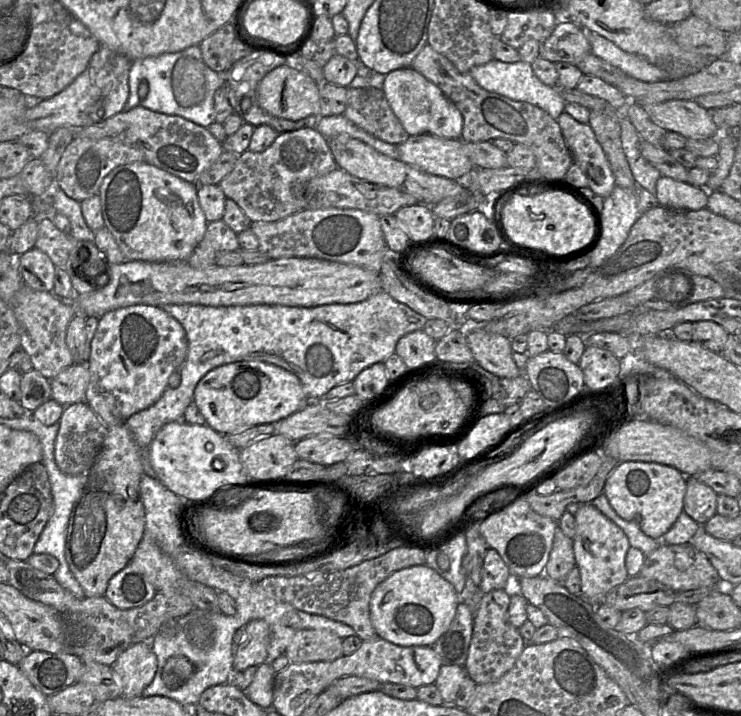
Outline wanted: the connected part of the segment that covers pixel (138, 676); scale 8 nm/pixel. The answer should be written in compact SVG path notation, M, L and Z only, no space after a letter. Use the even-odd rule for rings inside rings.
M142 641L124 650L110 667L119 677L121 696L136 698L152 682L157 660L150 642Z

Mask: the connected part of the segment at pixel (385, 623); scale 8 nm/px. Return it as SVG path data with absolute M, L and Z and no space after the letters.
M427 565L393 572L370 598L370 619L379 637L399 646L433 646L450 627L462 597L453 585Z

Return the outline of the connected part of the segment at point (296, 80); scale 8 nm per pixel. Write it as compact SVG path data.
M287 62L262 78L257 86L256 99L266 113L296 122L310 115L320 116L320 88L321 85L306 72Z

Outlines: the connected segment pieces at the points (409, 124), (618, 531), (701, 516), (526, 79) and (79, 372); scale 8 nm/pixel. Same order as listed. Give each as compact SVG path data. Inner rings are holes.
M411 67L396 69L385 75L382 88L387 101L409 134L429 134L444 139L460 139L463 117L455 104L431 81Z
M592 503L581 504L574 515L576 521L576 533L573 538L574 557L580 571L582 595L587 599L597 599L629 578L625 558L630 543L624 531Z
M687 477L683 510L695 522L704 525L717 513L718 494L697 477Z
M492 59L483 65L472 67L469 73L483 89L505 96L511 100L527 102L537 106L555 120L564 112L566 102L560 95L559 89L542 83L534 74L531 64L527 62L520 60L515 63L505 63Z
M74 363L50 380L51 399L62 406L84 402L89 380L87 363Z

